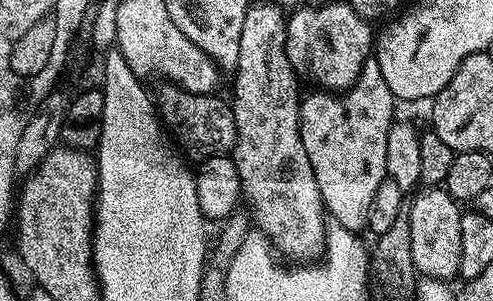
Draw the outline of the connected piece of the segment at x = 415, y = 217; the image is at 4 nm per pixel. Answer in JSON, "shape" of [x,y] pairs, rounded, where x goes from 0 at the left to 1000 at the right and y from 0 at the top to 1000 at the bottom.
{"shape":[[[856,618],[836,651],[826,688],[826,724],[834,748],[838,884],[852,917],[905,934],[929,924],[931,850],[939,841],[939,771],[931,761],[937,711],[937,678],[917,661],[901,618]]]}

